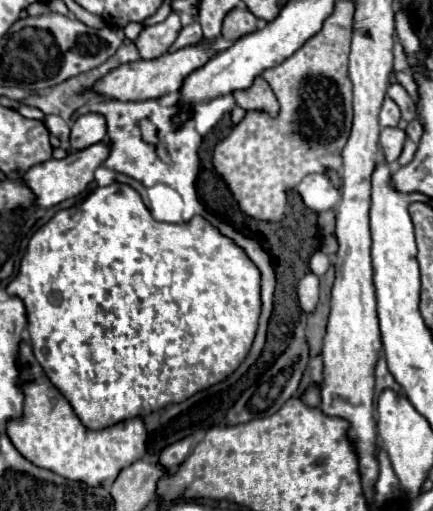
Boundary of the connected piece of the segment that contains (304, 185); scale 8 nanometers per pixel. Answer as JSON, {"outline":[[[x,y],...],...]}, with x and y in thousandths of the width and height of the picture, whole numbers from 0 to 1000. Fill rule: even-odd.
{"outline":[[[744,339],[707,342],[684,370],[702,389],[702,401],[730,417],[767,409],[785,389],[785,374],[771,370],[762,350]]]}

